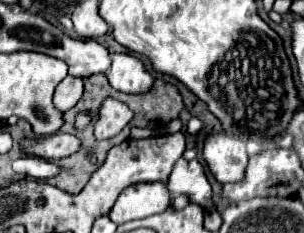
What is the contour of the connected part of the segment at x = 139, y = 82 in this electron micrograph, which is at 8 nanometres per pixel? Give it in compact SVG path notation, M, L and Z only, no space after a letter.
M129 53L113 55L113 65L107 79L115 91L129 95L147 95L153 87L153 77L145 71L143 63Z

